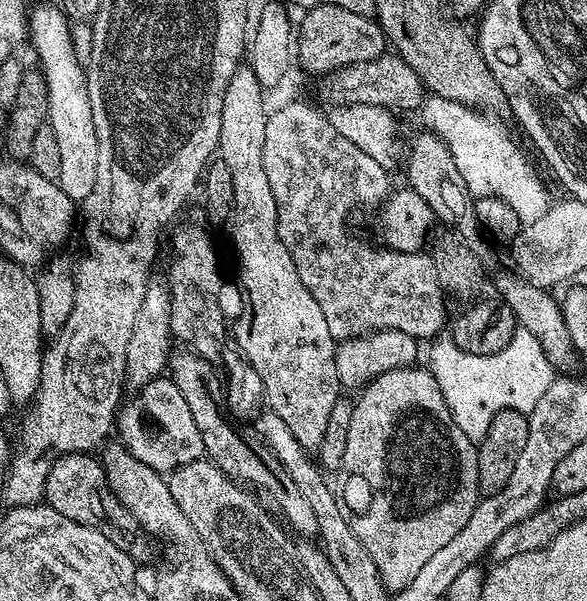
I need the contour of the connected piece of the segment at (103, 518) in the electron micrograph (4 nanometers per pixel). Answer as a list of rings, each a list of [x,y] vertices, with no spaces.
[[[61,454],[51,459],[48,475],[44,481],[43,501],[47,506],[77,521],[78,524],[92,526],[108,538],[123,540],[137,529],[137,523],[112,492],[105,474],[105,467],[98,459],[87,454]]]

